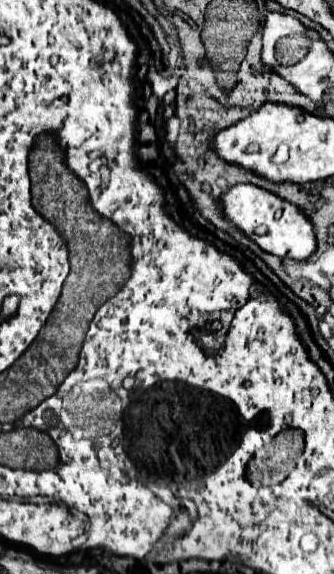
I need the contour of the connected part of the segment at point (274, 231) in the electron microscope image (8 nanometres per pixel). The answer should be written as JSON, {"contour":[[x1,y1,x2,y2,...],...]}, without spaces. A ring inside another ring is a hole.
{"contour":[[234,185,224,195,220,195,220,205,224,219,230,221,236,229,240,229,262,251,270,255,304,261,312,255,312,251,316,251,314,227,310,225,306,215,302,215,298,207,290,207,290,203,284,203,284,199,270,195,270,191,264,191,254,185],[258,227,264,227,266,231,262,235,256,235,254,229]]}

